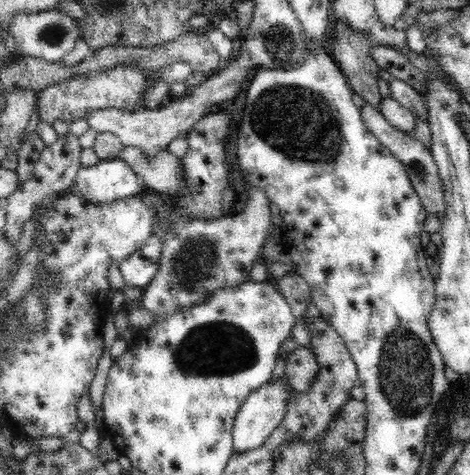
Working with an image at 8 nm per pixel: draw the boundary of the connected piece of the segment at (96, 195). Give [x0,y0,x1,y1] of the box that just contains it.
[75,157,147,204]

